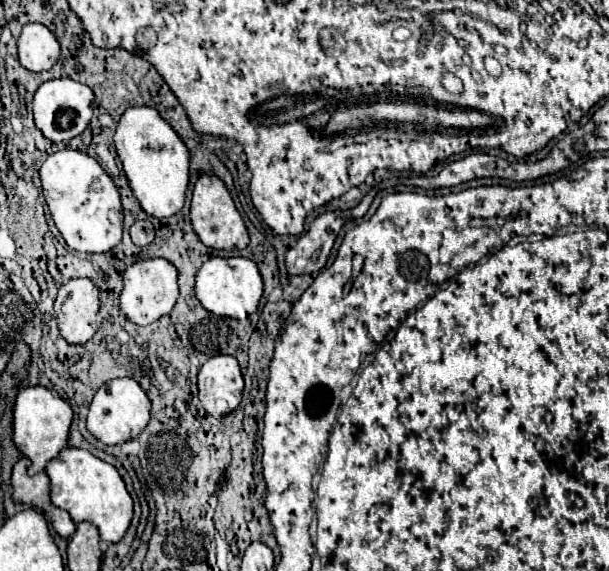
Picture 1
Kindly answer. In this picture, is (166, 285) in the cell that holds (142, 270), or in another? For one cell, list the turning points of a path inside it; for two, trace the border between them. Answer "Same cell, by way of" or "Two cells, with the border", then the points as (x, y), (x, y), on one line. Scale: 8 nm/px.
Same cell, by way of (156, 275)

